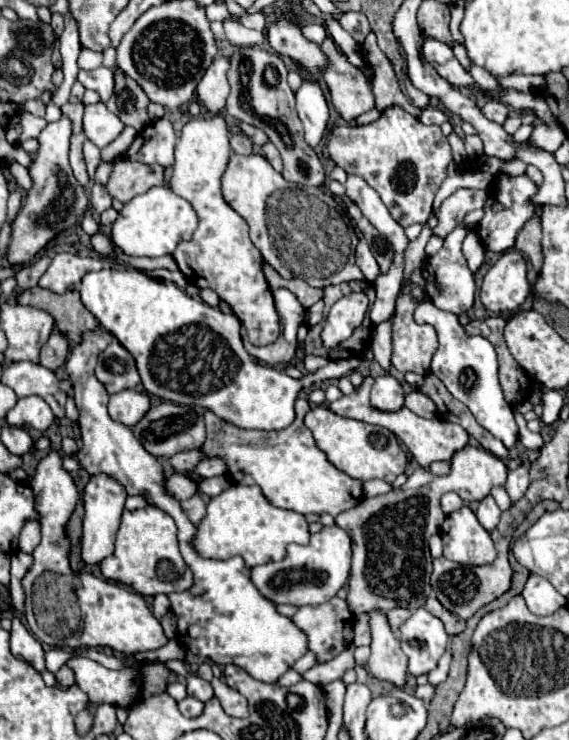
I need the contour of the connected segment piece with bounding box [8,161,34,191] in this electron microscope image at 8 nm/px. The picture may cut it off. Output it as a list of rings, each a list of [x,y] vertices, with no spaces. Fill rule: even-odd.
[[[8,161],[8,169],[10,169],[10,171],[12,171],[12,175],[16,177],[16,183],[18,183],[18,187],[20,187],[20,189],[28,191],[28,189],[30,189],[30,185],[34,185],[34,183],[30,181],[30,173],[28,173],[28,169],[26,169],[26,167],[18,165],[16,161]]]

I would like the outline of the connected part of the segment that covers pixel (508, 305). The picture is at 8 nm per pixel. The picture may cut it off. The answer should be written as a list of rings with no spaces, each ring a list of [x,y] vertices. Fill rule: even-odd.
[[[510,249],[486,273],[480,287],[480,301],[494,313],[516,311],[528,297],[528,291],[526,259],[516,249]]]

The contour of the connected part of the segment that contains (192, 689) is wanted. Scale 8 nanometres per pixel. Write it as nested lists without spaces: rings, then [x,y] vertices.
[[[188,673],[188,695],[206,703],[208,699],[214,697],[214,691],[212,691],[212,685],[208,681],[202,681],[198,675]]]

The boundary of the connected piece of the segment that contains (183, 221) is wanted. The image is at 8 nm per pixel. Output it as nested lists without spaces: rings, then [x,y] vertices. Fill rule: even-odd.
[[[162,185],[136,195],[130,203],[124,205],[116,223],[112,225],[112,241],[132,257],[162,257],[170,255],[180,241],[190,239],[196,227],[198,215],[192,205],[178,197],[168,185]]]

